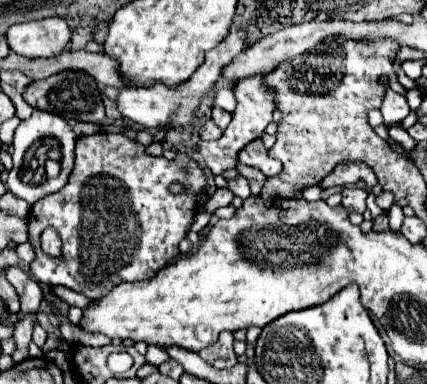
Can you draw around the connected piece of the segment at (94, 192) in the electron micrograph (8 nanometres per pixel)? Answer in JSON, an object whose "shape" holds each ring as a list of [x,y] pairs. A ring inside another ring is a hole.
{"shape":[[[93,134],[81,136],[75,148],[75,166],[69,182],[55,194],[35,202],[29,210],[29,242],[37,258],[31,264],[31,274],[49,286],[65,286],[91,300],[101,300],[121,282],[147,280],[165,268],[179,254],[179,242],[187,236],[193,216],[197,214],[197,196],[205,190],[205,174],[187,154],[177,154],[175,160],[153,158],[145,154],[145,146],[129,140],[123,134]],[[169,184],[185,184],[183,194],[171,194]],[[45,228],[55,228],[63,242],[63,258],[53,258],[41,250],[41,234]]]}

